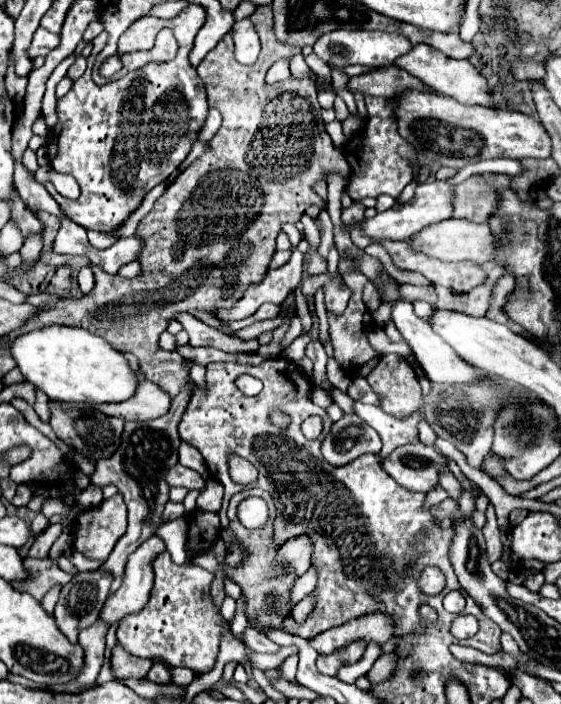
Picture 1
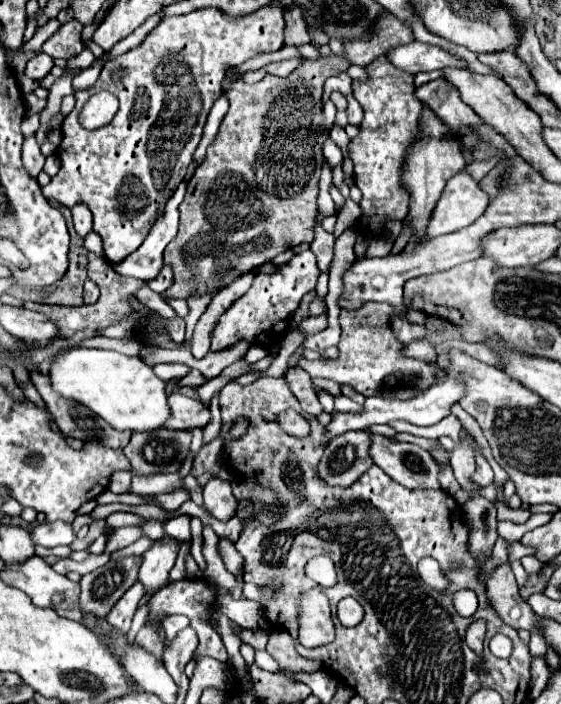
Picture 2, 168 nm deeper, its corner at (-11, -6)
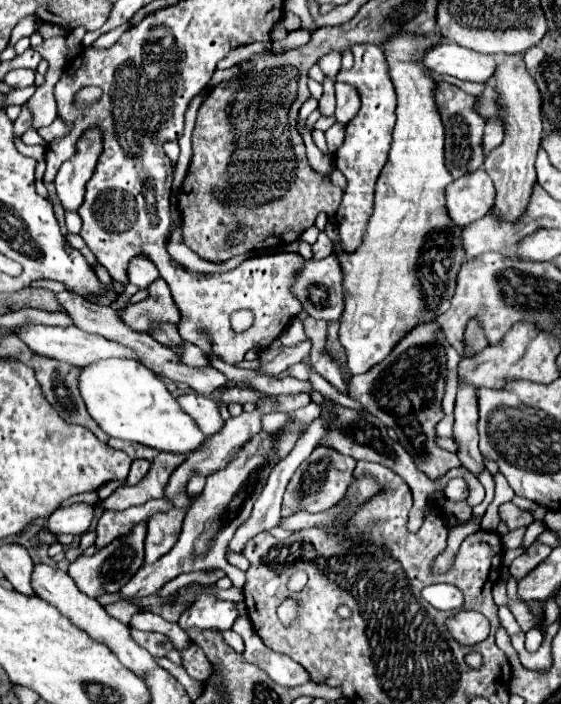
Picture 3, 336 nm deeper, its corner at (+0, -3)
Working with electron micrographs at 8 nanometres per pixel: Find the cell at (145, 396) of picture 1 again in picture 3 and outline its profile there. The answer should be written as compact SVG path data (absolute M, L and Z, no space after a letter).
M184 394L178 398L180 406L184 408L186 414L190 414L196 424L200 426L200 430L206 434L206 436L212 436L220 430L220 426L224 426L224 420L218 412L218 402L208 398L208 396L202 396L202 394Z

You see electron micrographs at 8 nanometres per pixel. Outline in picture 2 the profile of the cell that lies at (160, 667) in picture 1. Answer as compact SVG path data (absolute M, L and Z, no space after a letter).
M173 615L162 623L162 627L164 628L166 638L168 640L172 640L177 633L179 632L180 628L185 628L189 626L190 621L187 617L183 615Z

